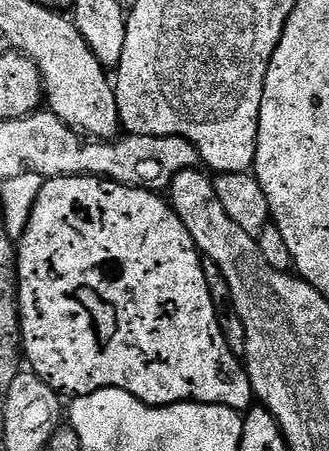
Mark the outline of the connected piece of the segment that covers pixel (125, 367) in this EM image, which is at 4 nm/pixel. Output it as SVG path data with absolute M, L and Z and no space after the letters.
M58 175L56 179L47 179L44 182L41 193L37 197L37 201L33 205L33 211L27 221L27 227L24 229L23 236L17 241L17 280L19 283L19 320L21 321L21 333L23 334L23 354L26 362L29 364L30 370L34 371L36 375L39 375L41 381L45 381L45 385L49 385L52 389L58 391L60 396L78 397L80 395L88 395L94 391L100 391L106 387L116 387L117 389L125 389L129 393L133 393L133 397L137 397L151 407L168 407L174 403L189 402L212 403L213 405L221 405L222 407L228 407L229 409L243 413L252 406L253 396L251 393L251 382L247 376L247 368L241 362L240 356L234 355L231 352L223 336L221 315L220 312L215 312L216 300L211 296L209 289L205 285L205 273L203 272L201 252L195 246L189 229L185 229L185 225L179 220L174 209L171 208L170 202L162 194L148 191L145 188L127 187L125 184L111 182L110 179L96 178L94 175Z

